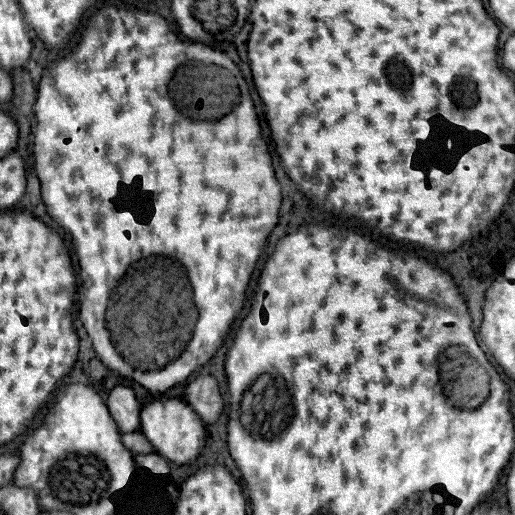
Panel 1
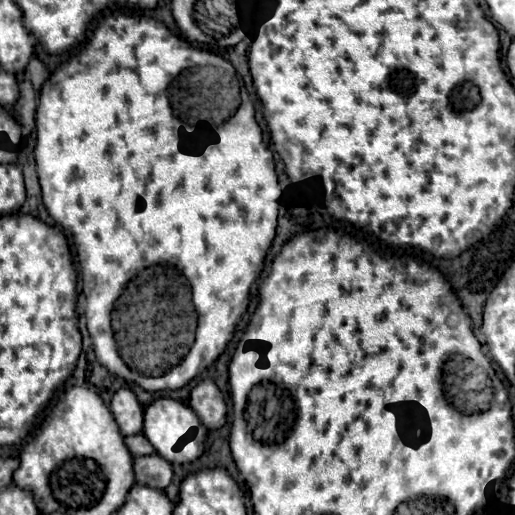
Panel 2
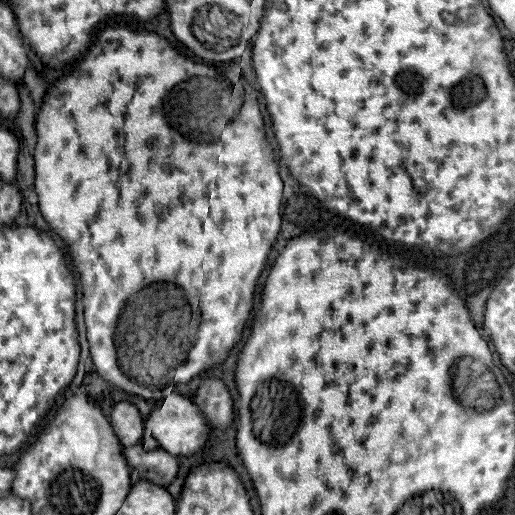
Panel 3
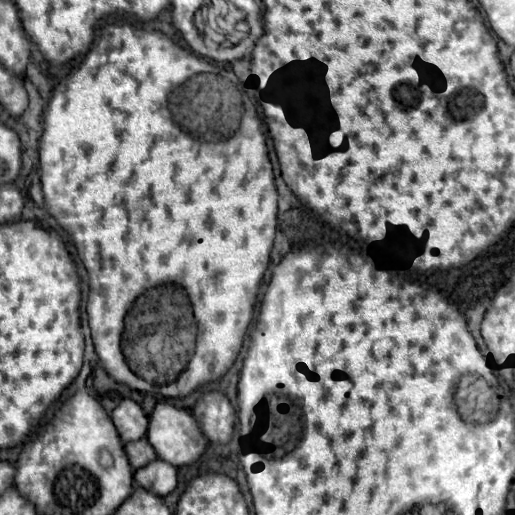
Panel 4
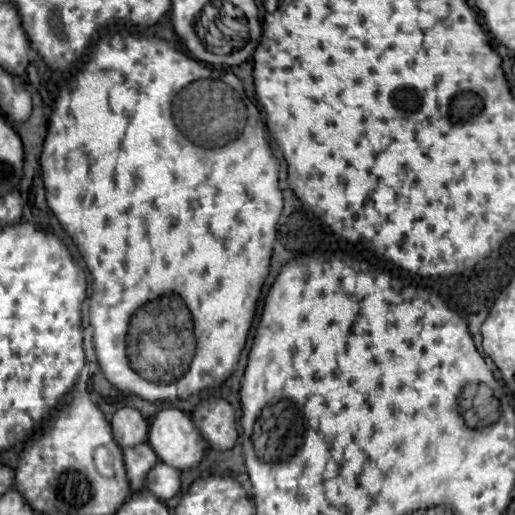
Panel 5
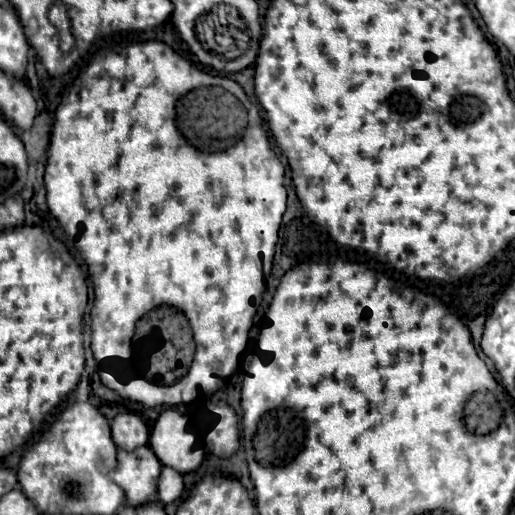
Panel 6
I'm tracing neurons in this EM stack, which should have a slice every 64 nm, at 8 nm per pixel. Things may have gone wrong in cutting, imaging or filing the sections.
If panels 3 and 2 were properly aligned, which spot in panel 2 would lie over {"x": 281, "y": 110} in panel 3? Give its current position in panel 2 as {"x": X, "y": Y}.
{"x": 278, "y": 118}

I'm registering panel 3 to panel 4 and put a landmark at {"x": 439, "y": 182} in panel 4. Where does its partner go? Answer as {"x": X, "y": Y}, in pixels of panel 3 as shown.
{"x": 442, "y": 174}

